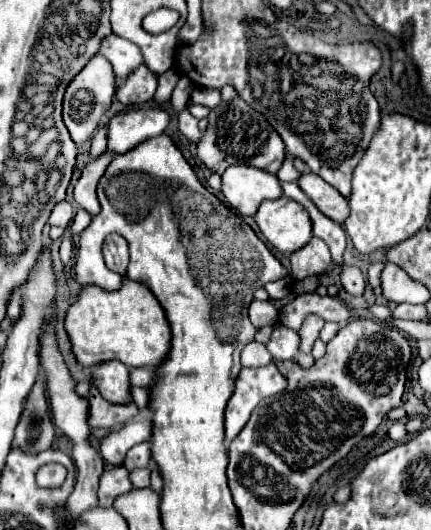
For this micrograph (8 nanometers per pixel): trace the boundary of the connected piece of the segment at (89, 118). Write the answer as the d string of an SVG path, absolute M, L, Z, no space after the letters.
M95 55L93 61L89 61L87 67L69 83L63 99L63 121L71 133L71 139L77 145L85 143L95 133L101 117L109 111L115 93L117 93L117 83L115 83L113 67L109 67L109 61L103 55Z

